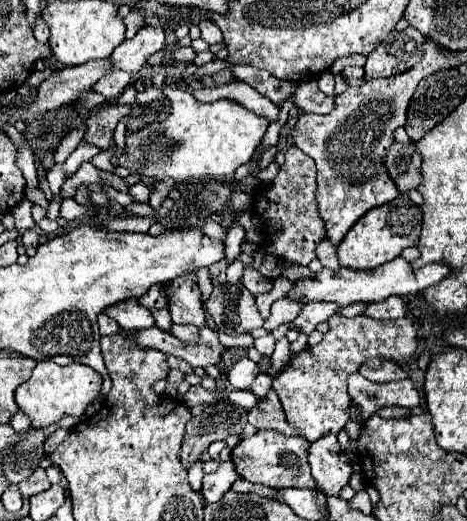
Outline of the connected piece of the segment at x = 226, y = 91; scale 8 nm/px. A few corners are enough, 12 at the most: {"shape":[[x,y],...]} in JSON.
{"shape":[[230,81],[202,87],[194,97],[202,103],[232,99],[248,111],[274,121],[278,105],[250,85]]}

